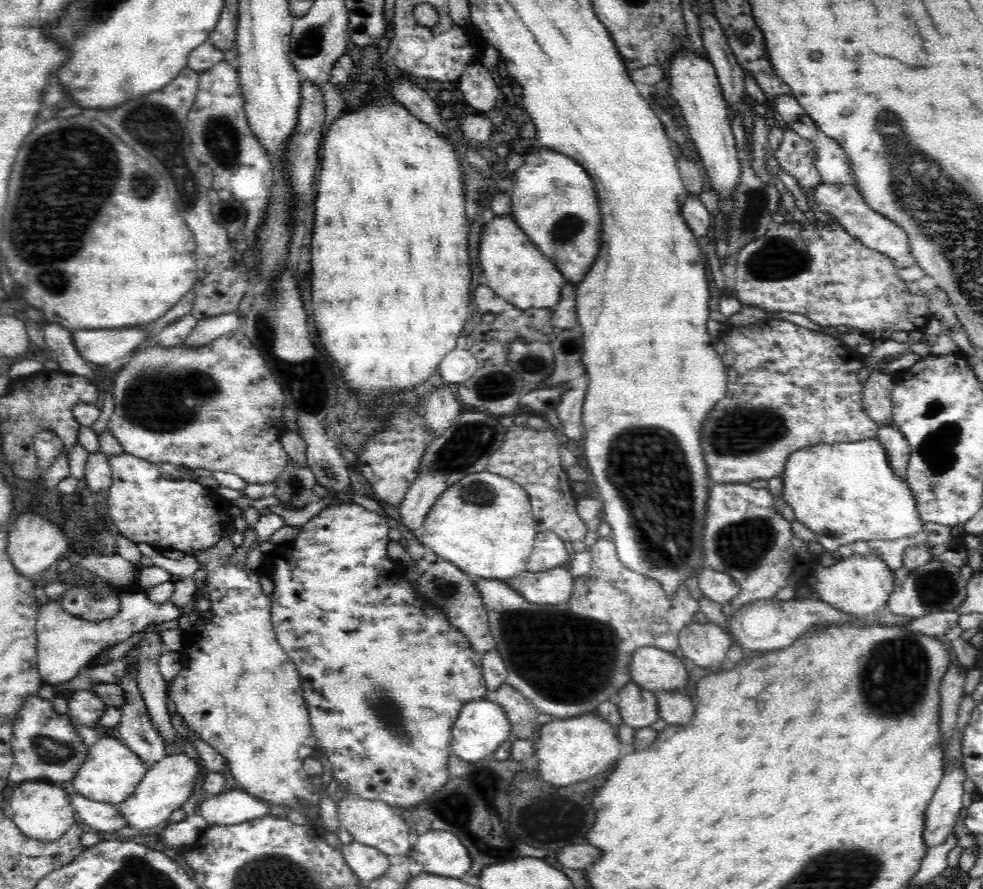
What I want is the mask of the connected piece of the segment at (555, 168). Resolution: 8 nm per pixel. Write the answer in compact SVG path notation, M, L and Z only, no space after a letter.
M554 150L532 151L524 155L523 164L512 174L511 216L528 235L534 246L554 262L566 282L578 284L594 264L601 247L601 214L594 183L588 172L572 158Z

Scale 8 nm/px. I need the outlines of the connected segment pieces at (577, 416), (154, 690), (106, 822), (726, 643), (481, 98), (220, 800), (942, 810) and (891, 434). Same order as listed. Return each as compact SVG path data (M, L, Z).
M570 388L562 394L559 405L556 406L558 418L562 425L561 433L572 440L578 440L584 434L582 423L582 407L586 392L580 388Z
M150 623L139 641L139 655L137 656L136 681L142 693L142 699L148 709L150 720L164 742L174 744L178 742L176 731L170 722L170 712L166 705L168 687L164 676L158 667L158 658L167 651L158 632L158 623Z
M78 794L70 799L73 809L80 818L79 823L90 826L92 830L115 831L127 827L116 804L96 802Z
M711 622L690 623L679 634L679 647L685 658L698 666L717 666L726 658L728 648L734 644L730 634Z
M480 60L472 61L458 79L464 99L480 113L492 112L499 96L498 88L490 73Z
M242 789L218 794L203 793L204 801L196 808L208 824L238 824L262 818L270 812L272 804L264 799L248 796Z
M950 761L942 780L925 810L924 843L928 849L943 844L952 834L954 824L964 808L962 783L965 769Z
M893 423L886 424L879 428L878 439L886 449L890 467L898 477L904 478L907 475L907 464L910 458L910 443Z

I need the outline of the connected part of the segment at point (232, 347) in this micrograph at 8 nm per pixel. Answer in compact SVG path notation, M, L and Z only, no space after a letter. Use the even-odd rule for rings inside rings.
M240 329L232 330L204 346L190 347L190 345L184 345L184 342L181 342L171 347L164 347L156 342L155 346L144 347L143 350L133 352L121 362L121 370L114 377L112 396L115 407L108 423L108 432L116 437L120 445L124 447L124 452L130 455L156 464L161 462L174 463L182 470L193 471L195 468L204 468L211 472L231 472L241 476L247 484L275 482L284 465L288 462L289 457L281 445L279 436L287 429L282 408L290 402L284 397L282 388L278 386L278 382L270 370L266 368L266 362L262 360L262 356L254 348L252 341Z

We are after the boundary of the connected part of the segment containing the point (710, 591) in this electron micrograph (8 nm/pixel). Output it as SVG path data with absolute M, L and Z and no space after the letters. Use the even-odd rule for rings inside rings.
M704 567L698 574L699 588L710 600L718 603L728 602L738 596L741 586L729 574Z

